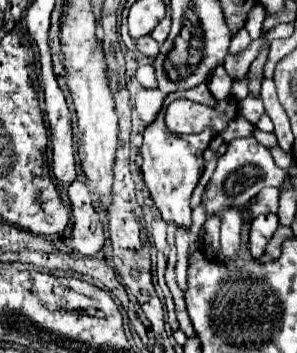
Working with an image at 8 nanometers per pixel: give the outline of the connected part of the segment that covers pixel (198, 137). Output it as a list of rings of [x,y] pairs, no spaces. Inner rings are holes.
[[[206,83],[188,89],[188,91],[176,91],[170,93],[164,99],[164,107],[158,113],[156,121],[144,129],[144,143],[142,143],[142,157],[144,157],[144,165],[142,165],[142,173],[144,173],[144,183],[150,191],[150,197],[156,201],[158,211],[162,213],[162,219],[168,223],[174,223],[176,227],[182,229],[190,229],[192,227],[192,209],[190,209],[190,197],[192,191],[196,189],[202,173],[204,173],[204,159],[202,153],[206,151],[208,143],[212,141],[214,133],[206,131],[206,133],[196,133],[196,135],[172,135],[166,125],[164,125],[164,111],[166,107],[174,101],[174,99],[192,99],[198,101],[202,105],[214,107],[216,99],[212,97],[212,93],[208,91]]]

